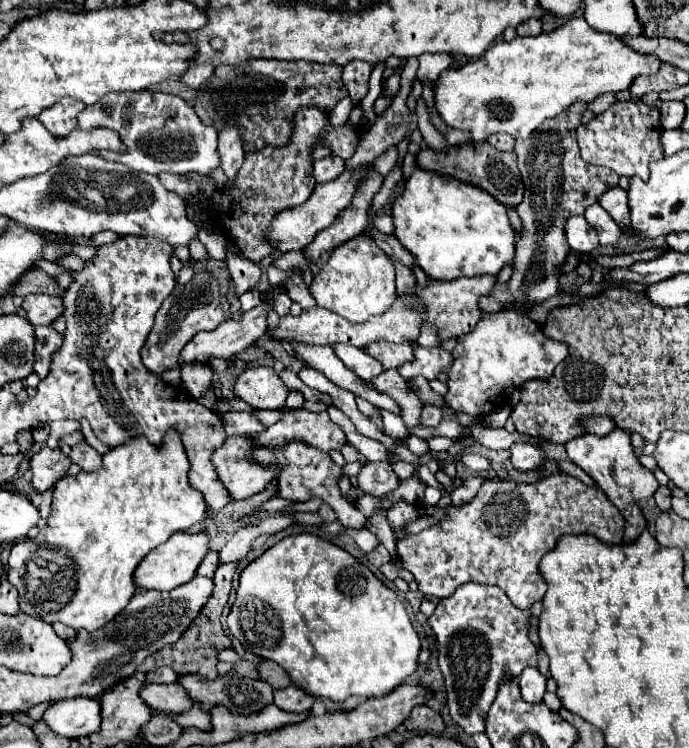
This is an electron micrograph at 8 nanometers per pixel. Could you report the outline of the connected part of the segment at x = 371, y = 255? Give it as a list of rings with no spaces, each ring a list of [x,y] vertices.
[[[361,234],[331,252],[329,260],[315,274],[309,290],[319,306],[337,312],[349,322],[365,322],[371,316],[387,312],[395,302],[395,266],[371,236]]]

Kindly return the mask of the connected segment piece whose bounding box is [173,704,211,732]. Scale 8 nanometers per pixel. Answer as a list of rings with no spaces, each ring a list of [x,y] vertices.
[[[193,704],[193,708],[187,714],[173,716],[173,720],[183,728],[199,728],[203,732],[211,730],[211,716],[205,714],[197,704]]]

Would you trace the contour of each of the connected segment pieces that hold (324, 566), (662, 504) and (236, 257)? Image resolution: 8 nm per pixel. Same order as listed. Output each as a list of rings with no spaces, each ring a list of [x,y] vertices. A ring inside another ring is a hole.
[[[299,534],[299,536],[289,536],[283,538],[281,542],[277,542],[275,546],[271,546],[261,558],[257,558],[255,562],[251,562],[239,578],[239,590],[237,590],[237,600],[231,608],[231,614],[227,616],[227,624],[229,624],[229,632],[243,644],[243,648],[247,652],[253,652],[265,660],[273,660],[277,662],[291,678],[291,682],[295,686],[299,686],[305,694],[313,696],[313,698],[327,698],[331,702],[345,702],[351,696],[361,696],[361,698],[381,698],[391,694],[397,686],[401,686],[415,670],[417,670],[417,660],[419,660],[419,652],[421,652],[421,642],[419,636],[405,612],[405,606],[397,600],[397,594],[393,590],[389,590],[367,566],[363,566],[361,562],[357,562],[349,552],[341,550],[339,546],[321,540],[317,536],[311,534]]]
[[[659,487],[654,494],[657,506],[661,511],[671,509],[671,490],[668,487]]]
[[[227,252],[227,268],[229,268],[229,274],[233,278],[237,296],[255,288],[259,278],[261,278],[259,266],[255,262],[247,260],[245,256],[241,256],[241,252]]]

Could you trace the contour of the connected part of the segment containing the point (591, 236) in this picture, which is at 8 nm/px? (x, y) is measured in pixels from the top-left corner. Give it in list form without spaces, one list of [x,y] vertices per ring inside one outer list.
[[[571,216],[565,222],[565,234],[567,234],[567,242],[569,242],[571,250],[575,250],[575,252],[589,254],[599,248],[597,232],[593,230],[593,226],[589,226],[585,216]]]

